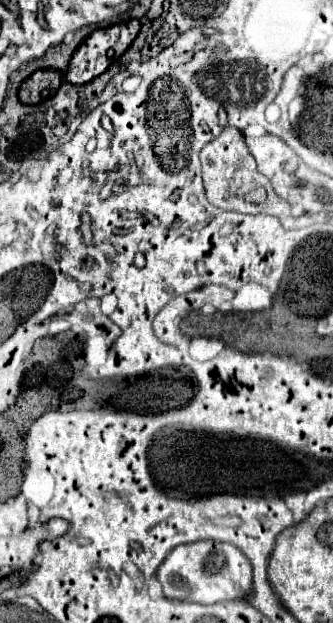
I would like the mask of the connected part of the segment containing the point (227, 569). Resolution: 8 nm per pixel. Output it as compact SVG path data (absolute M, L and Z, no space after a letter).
M192 542L176 546L162 566L158 568L158 580L166 598L216 604L224 600L244 600L252 592L252 566L250 560L232 544L226 542Z

